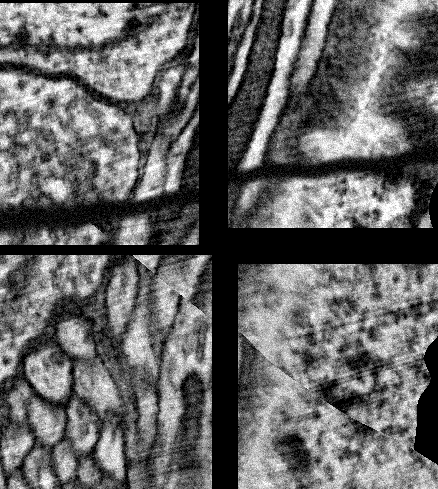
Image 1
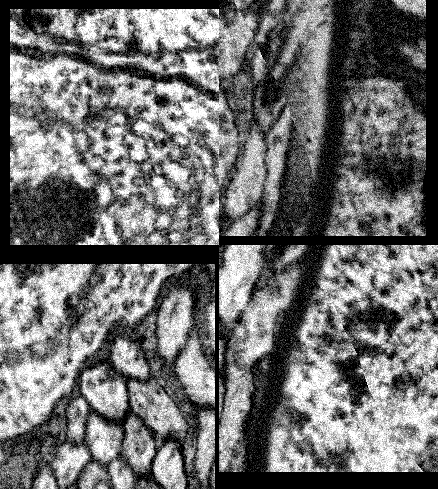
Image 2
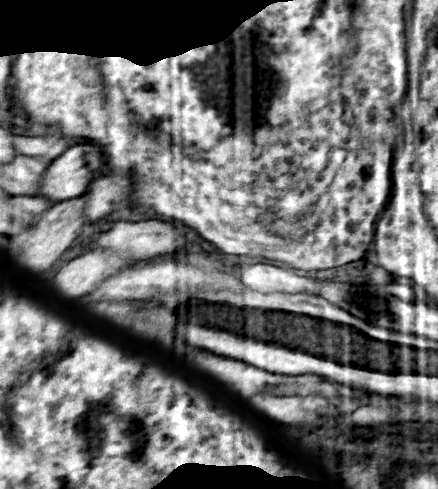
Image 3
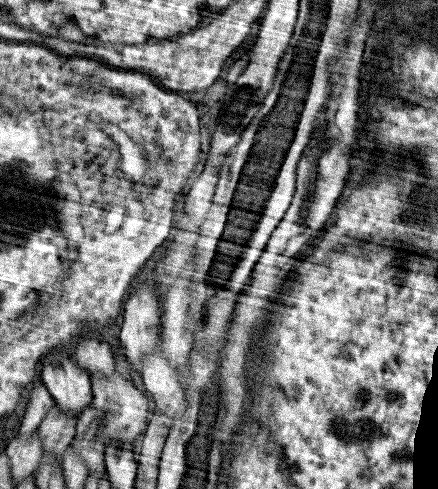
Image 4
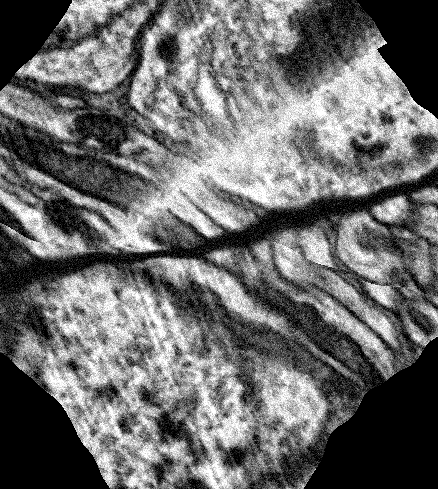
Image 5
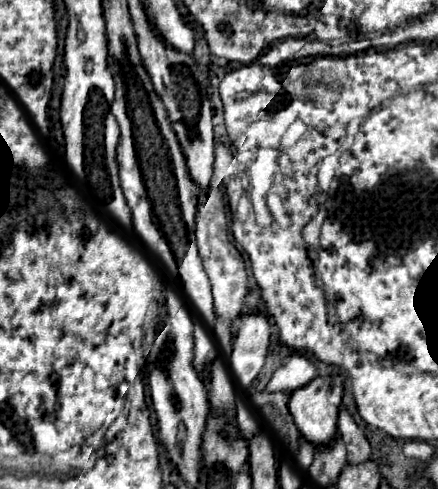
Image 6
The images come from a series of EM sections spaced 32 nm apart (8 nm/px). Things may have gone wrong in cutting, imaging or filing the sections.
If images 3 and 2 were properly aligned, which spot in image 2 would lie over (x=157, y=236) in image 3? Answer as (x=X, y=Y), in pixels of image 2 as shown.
(x=173, y=316)

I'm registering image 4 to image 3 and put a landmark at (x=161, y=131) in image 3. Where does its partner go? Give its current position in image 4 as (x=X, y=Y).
(x=43, y=288)

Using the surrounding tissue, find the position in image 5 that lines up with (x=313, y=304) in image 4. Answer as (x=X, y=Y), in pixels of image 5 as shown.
(x=122, y=298)

